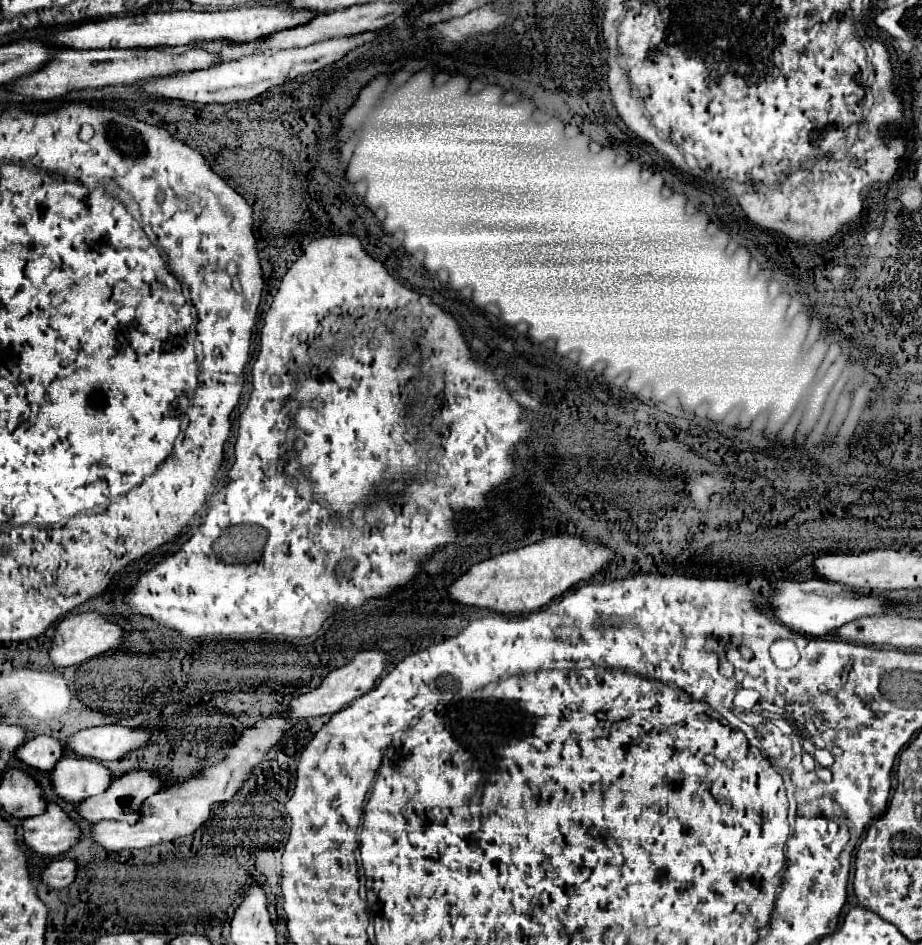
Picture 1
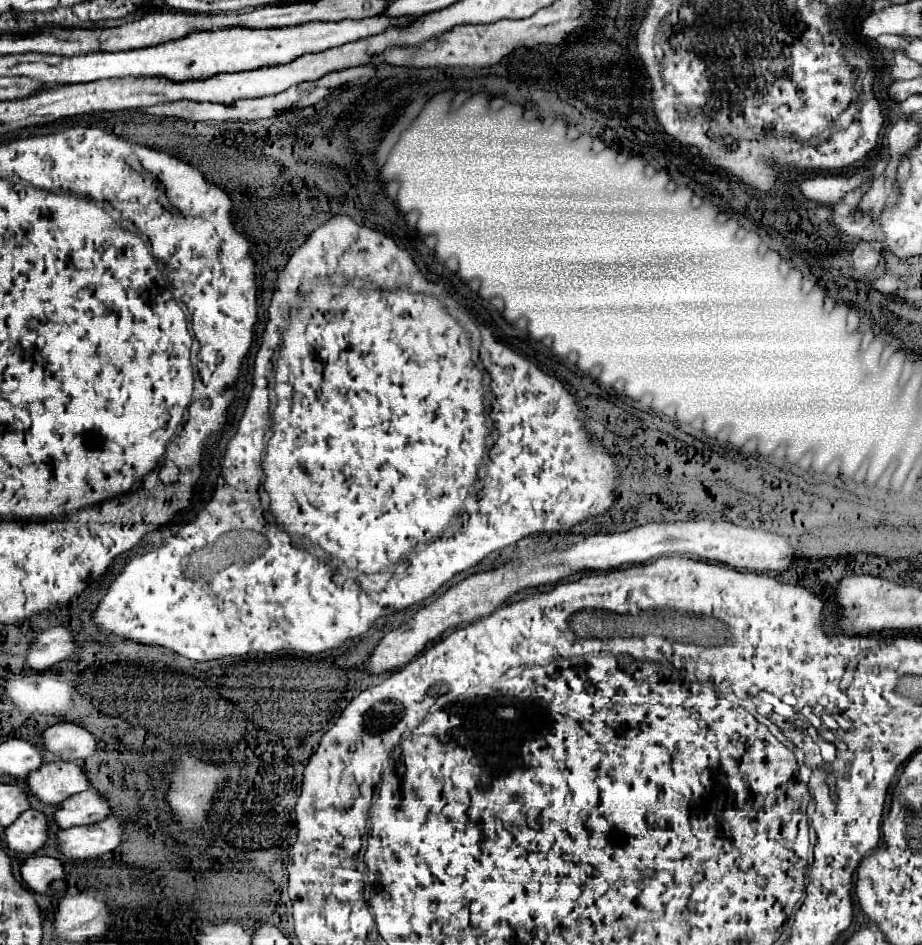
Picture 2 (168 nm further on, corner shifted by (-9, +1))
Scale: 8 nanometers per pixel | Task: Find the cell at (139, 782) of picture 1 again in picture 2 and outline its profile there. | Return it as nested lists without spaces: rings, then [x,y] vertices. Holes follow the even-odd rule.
[[[87,789],[71,799],[63,801],[59,811],[55,813],[55,821],[61,829],[77,827],[77,825],[93,825],[113,813],[109,801],[97,791]]]

